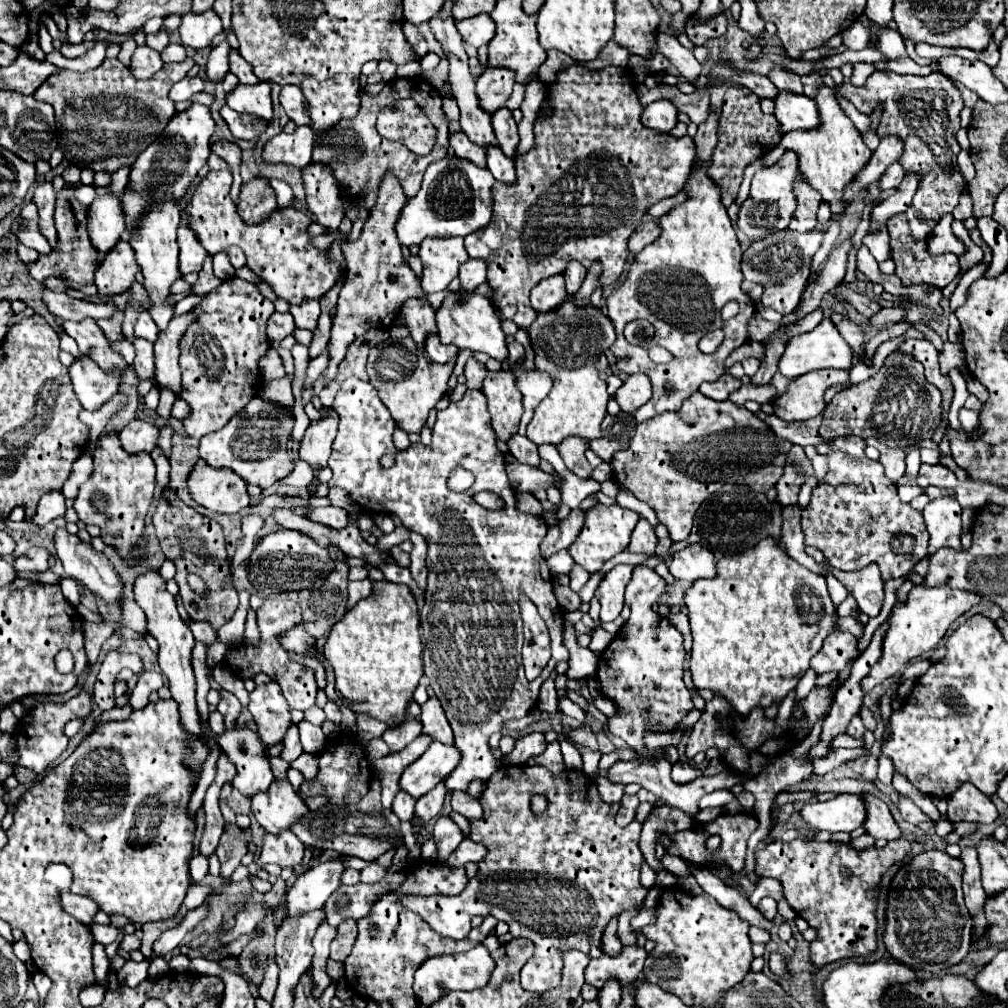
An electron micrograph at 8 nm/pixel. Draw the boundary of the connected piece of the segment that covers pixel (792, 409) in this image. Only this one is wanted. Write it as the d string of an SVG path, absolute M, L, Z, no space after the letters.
M811 371L793 379L783 395L771 405L775 415L783 421L805 421L819 415L825 407L823 393L827 387L847 383L849 371Z

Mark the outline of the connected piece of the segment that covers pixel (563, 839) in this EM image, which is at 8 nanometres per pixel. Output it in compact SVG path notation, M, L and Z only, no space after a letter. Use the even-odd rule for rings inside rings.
M511 765L497 769L487 781L479 803L483 807L483 819L469 821L471 833L467 837L483 843L487 847L487 855L477 863L479 871L473 879L469 879L463 893L453 896L401 895L399 905L415 911L421 919L425 919L425 923L431 925L433 931L451 939L465 939L469 935L473 915L493 915L499 921L505 921L513 937L529 937L535 943L535 953L521 971L521 987L531 993L545 993L561 981L563 963L557 947L575 947L587 953L591 945L601 943L601 935L613 915L643 903L647 891L639 889L639 867L643 863L643 855L637 845L639 823L633 821L627 827L617 827L615 815L619 811L619 803L615 803L615 809L605 803L597 793L595 781L583 773L563 771L553 777L539 765ZM537 793L547 795L549 801L543 815L535 815L529 807L531 797ZM559 885L571 885L571 895L559 895Z

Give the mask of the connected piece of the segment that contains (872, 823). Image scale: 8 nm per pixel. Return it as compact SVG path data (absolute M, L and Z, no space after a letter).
M863 793L861 799L865 799L865 807L867 807L867 819L863 823L865 833L875 837L875 839L899 839L901 831L893 819L893 815L889 813L889 807L875 795Z

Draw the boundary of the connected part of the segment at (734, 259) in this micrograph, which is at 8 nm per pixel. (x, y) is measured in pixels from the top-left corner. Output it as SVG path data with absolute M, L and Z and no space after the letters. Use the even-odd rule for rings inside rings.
M711 159L701 161L699 167L691 171L683 187L687 199L659 217L659 239L635 255L623 285L607 297L607 315L611 317L617 335L611 347L617 357L617 367L629 373L645 373L653 385L653 397L649 403L635 411L637 423L665 411L679 411L683 399L695 393L703 381L715 381L723 375L725 357L749 339L747 321L755 313L755 305L741 291L741 247L735 227L727 215L727 207L721 203L719 187L707 179L709 165ZM729 301L739 303L739 313L729 321L721 321L721 309ZM635 319L647 319L653 323L653 343L671 351L675 357L673 361L657 365L649 359L647 349L635 347L625 339L624 327ZM715 329L727 331L725 339L715 353L705 355L697 343L703 335ZM667 383L673 387L667 389Z

